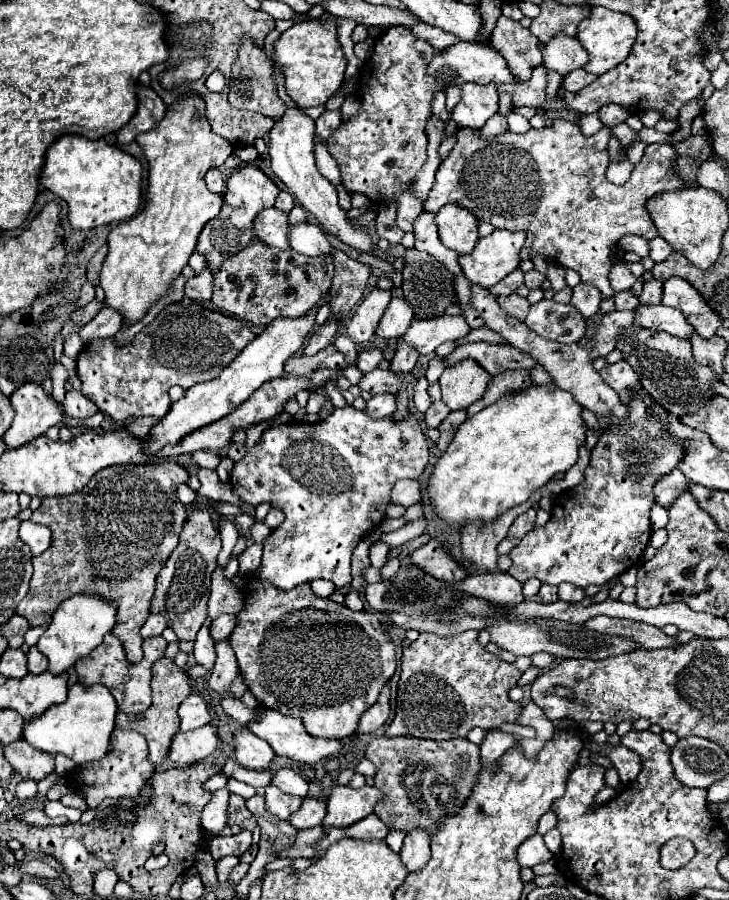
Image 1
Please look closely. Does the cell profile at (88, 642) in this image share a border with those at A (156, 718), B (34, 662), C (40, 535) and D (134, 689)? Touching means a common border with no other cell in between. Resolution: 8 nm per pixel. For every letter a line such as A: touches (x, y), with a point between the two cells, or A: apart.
A: apart
B: touches (44, 655)
C: apart
D: touches (93, 649)

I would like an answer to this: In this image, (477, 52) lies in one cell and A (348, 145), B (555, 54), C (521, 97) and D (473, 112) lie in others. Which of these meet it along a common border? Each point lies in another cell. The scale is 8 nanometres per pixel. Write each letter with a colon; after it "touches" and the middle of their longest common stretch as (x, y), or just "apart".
A: touches (432, 74)
B: apart
C: touches (507, 84)
D: touches (480, 84)

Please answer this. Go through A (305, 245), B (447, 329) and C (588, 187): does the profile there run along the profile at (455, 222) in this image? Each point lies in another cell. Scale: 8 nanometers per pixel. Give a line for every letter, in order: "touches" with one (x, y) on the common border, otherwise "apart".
A: apart
B: apart
C: touches (461, 206)

